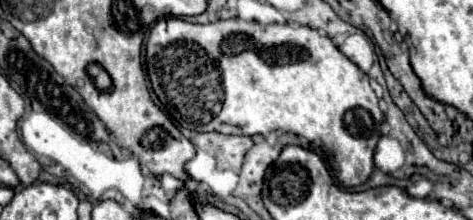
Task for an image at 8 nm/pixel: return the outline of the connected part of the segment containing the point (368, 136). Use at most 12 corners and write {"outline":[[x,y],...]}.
{"outline":[[156,21],[146,71],[186,129],[294,133],[374,169],[370,77],[316,29]]}

